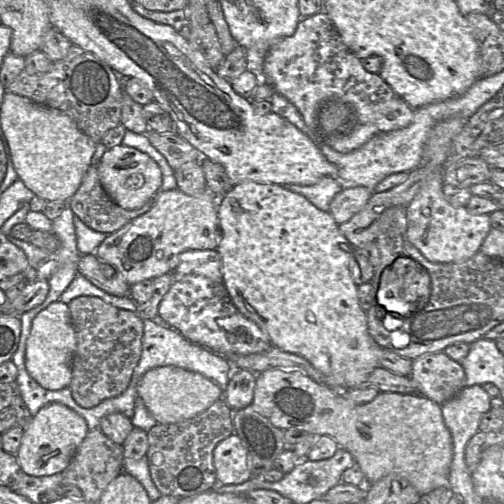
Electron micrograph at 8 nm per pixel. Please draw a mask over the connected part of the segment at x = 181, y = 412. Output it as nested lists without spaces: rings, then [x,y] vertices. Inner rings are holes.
[[[162,366],[147,371],[138,384],[137,392],[158,424],[182,422],[207,410],[217,400],[224,398],[221,388],[210,379],[200,373],[176,366]]]

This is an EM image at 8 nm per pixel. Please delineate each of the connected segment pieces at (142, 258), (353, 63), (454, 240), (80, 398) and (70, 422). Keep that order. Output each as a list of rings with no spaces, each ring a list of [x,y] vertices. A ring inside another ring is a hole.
[[[178,188],[161,190],[149,211],[107,236],[97,248],[96,256],[112,265],[129,285],[173,273],[183,252],[217,249],[220,242],[218,200],[208,189],[193,196]]]
[[[324,10],[301,18],[294,34],[271,46],[264,59],[260,79],[296,106],[309,129],[309,137],[317,146],[329,146],[339,153],[356,150],[379,133],[404,128],[413,119],[413,109],[378,73],[365,70],[360,59],[344,44],[333,21]]]
[[[442,170],[426,171],[426,182],[406,207],[407,238],[428,261],[455,263],[467,260],[480,251],[492,228],[489,214],[472,214],[466,206],[452,206],[443,194],[443,184]]]
[[[95,296],[76,297],[68,303],[68,307],[76,334],[70,390],[73,399],[81,407],[89,409],[127,389],[141,357],[143,319]]]
[[[59,403],[42,407],[24,430],[16,453],[20,468],[27,475],[35,477],[62,473],[70,464],[88,431],[85,419],[69,407]]]

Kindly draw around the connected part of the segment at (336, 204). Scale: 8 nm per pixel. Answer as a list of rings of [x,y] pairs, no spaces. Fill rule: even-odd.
[[[363,186],[343,188],[332,199],[328,212],[339,226],[360,212],[368,203],[371,194]]]

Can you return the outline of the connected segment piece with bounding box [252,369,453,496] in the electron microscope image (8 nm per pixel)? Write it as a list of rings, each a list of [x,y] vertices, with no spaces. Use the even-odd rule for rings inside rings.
[[[272,369],[256,374],[256,386],[255,386],[252,406],[263,416],[268,418],[269,421],[275,427],[283,431],[288,429],[295,429],[313,435],[320,435],[320,436],[327,435],[332,437],[337,442],[339,447],[344,448],[345,450],[349,451],[352,454],[352,456],[355,459],[355,462],[360,466],[362,472],[364,473],[365,479],[370,484],[379,481],[381,478],[389,474],[399,474],[405,479],[407,479],[409,483],[418,491],[418,493],[421,496],[424,496],[440,487],[449,487],[449,473],[453,459],[452,436],[449,429],[445,425],[444,418],[442,415],[441,405],[420,394],[400,394],[394,392],[380,392],[371,402],[365,404],[356,404],[345,396],[345,392],[343,392],[343,390],[336,390],[326,385],[319,384],[313,379],[311,379],[309,376],[307,376],[305,373],[303,373],[302,371]]]

